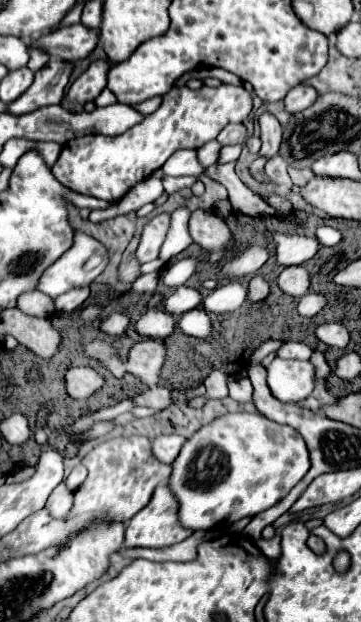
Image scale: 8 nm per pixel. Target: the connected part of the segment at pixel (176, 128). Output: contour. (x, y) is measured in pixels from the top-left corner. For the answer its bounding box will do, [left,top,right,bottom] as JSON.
[51,84,251,200]

